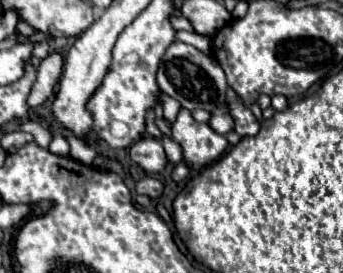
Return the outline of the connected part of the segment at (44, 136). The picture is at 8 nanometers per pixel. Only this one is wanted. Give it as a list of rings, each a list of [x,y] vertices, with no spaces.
[[[33,122],[33,136],[35,136],[35,142],[39,148],[47,148],[49,142],[53,140],[53,132],[43,128],[39,122]]]

